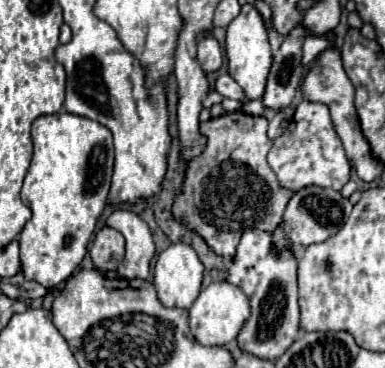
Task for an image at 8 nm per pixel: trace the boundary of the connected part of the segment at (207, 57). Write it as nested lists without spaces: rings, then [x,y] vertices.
[[[214,36],[204,38],[204,40],[198,44],[198,60],[200,60],[202,70],[204,70],[206,74],[216,72],[216,70],[222,66],[222,50],[220,50],[220,44],[216,42]]]

